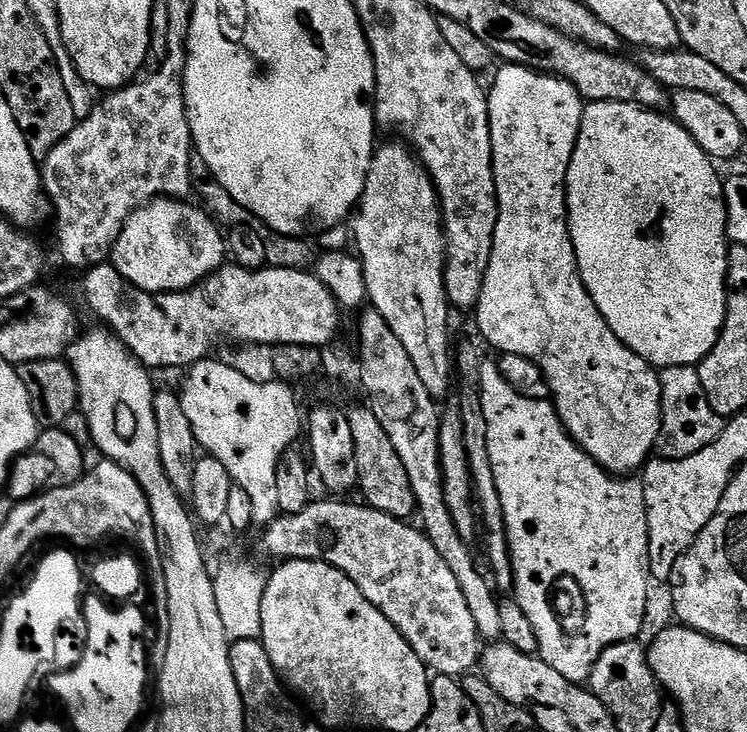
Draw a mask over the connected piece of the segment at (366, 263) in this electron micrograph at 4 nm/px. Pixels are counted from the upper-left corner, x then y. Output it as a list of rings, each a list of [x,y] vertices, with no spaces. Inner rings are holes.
[[[381,143],[377,147],[366,174],[366,186],[360,195],[360,203],[354,209],[350,232],[365,272],[367,299],[371,307],[382,314],[382,318],[386,318],[398,342],[402,342],[406,354],[410,354],[410,362],[414,362],[414,374],[418,374],[422,386],[430,390],[432,399],[440,402],[451,390],[454,379],[454,356],[450,351],[450,342],[448,346],[450,305],[444,281],[444,213],[440,210],[436,186],[416,153],[407,143],[396,143],[400,144]]]

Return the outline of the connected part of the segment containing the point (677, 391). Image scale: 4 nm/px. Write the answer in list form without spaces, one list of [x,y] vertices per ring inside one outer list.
[[[670,366],[659,369],[659,374],[662,386],[662,422],[656,439],[655,455],[662,460],[690,458],[690,454],[706,450],[706,446],[710,446],[710,442],[722,434],[725,417],[719,416],[714,406],[710,406],[706,390],[702,390],[699,367]]]

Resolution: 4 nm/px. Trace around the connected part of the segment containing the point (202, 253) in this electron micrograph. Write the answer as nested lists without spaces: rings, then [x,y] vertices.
[[[161,198],[130,214],[110,257],[122,278],[143,292],[184,292],[224,267],[225,233],[203,207],[188,203],[192,202]]]

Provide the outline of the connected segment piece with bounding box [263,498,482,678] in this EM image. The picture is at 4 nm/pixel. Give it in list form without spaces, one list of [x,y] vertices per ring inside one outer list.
[[[340,498],[324,499],[328,500],[317,499],[315,502],[308,504],[306,510],[302,510],[298,514],[290,514],[289,516],[281,514],[277,516],[271,524],[263,529],[265,550],[270,555],[277,556],[277,561],[280,562],[290,560],[320,560],[324,564],[329,564],[338,570],[342,570],[342,574],[346,574],[346,578],[350,578],[354,582],[354,586],[358,586],[358,590],[362,590],[364,597],[379,612],[386,614],[386,618],[400,631],[402,638],[406,638],[406,642],[410,642],[414,654],[418,654],[420,661],[433,673],[442,676],[455,676],[457,678],[469,675],[479,665],[482,655],[482,641],[478,634],[478,626],[474,626],[474,617],[470,614],[470,609],[466,607],[466,598],[462,594],[462,586],[458,586],[458,578],[454,578],[450,566],[446,566],[446,561],[442,559],[442,554],[438,554],[438,550],[434,550],[434,542],[430,542],[430,538],[419,527],[411,528],[413,525],[409,521],[399,520],[390,514],[382,514],[378,510],[365,506],[363,503],[344,504],[348,502]]]

